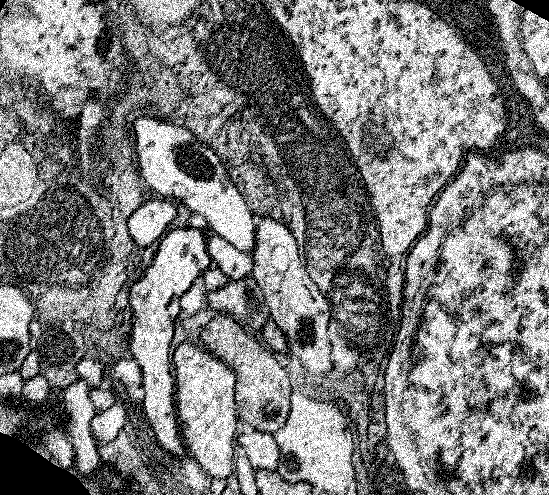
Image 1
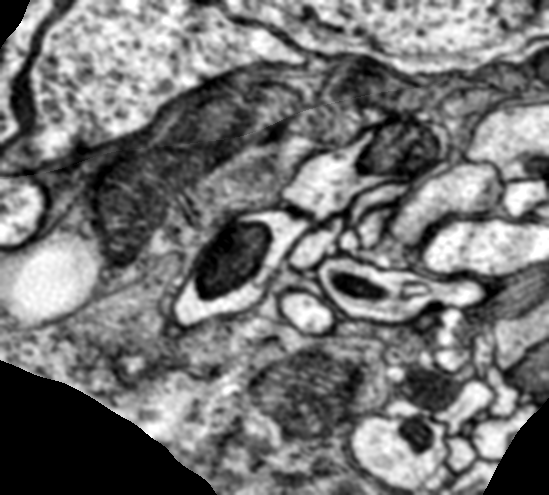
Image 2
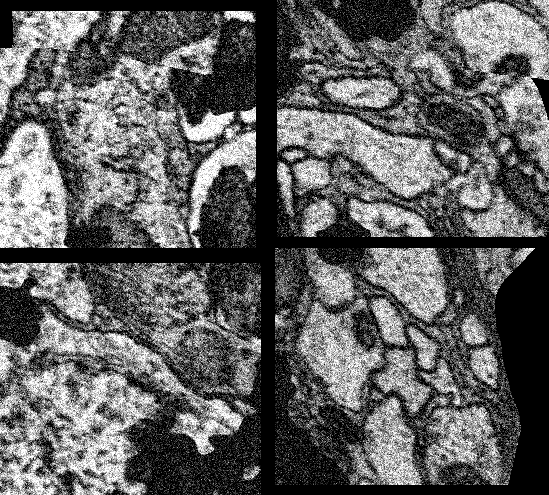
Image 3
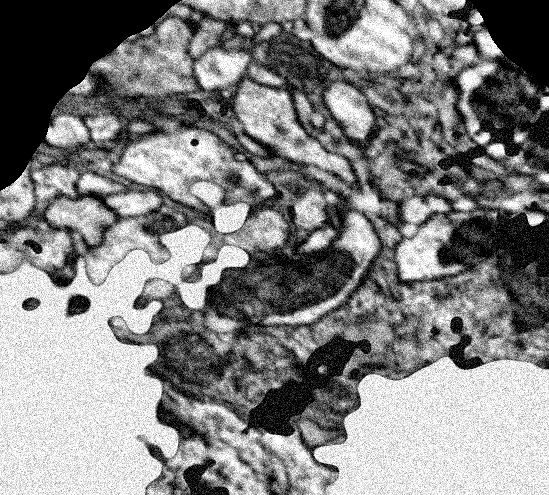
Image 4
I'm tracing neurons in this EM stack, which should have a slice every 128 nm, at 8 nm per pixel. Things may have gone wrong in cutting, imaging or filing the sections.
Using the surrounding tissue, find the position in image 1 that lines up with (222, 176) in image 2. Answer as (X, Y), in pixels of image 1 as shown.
(265, 143)

